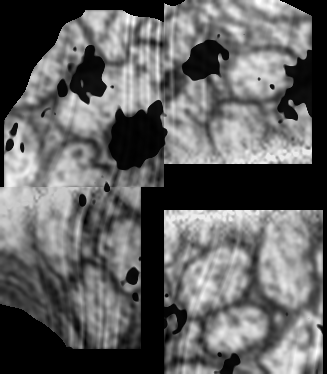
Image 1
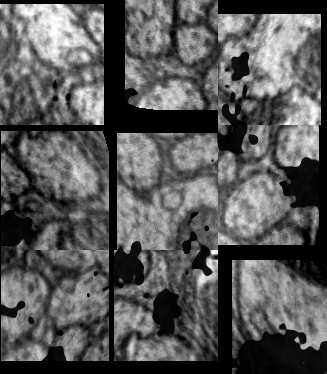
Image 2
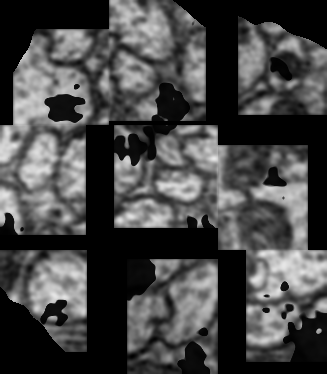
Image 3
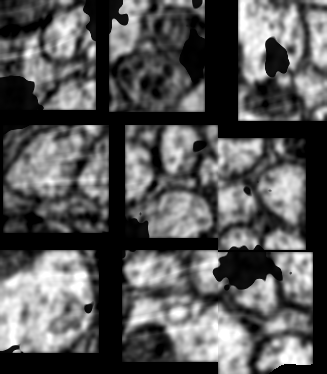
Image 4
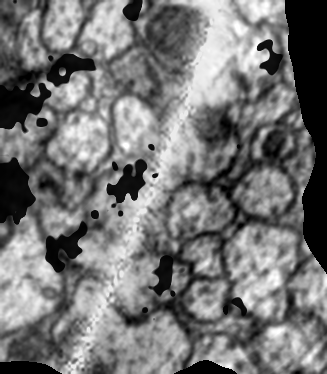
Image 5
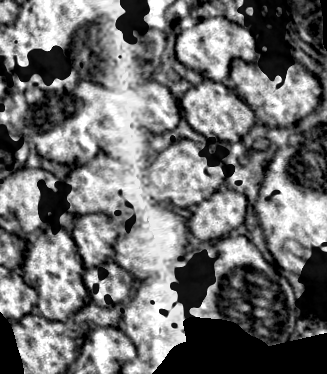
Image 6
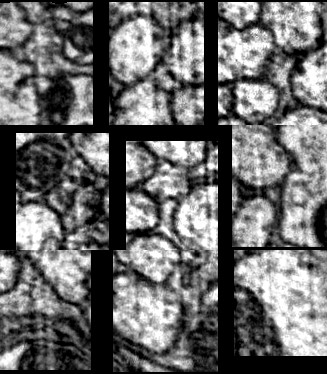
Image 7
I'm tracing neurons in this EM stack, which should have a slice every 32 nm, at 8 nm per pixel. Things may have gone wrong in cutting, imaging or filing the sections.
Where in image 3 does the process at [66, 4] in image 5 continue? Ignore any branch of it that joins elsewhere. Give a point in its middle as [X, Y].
[261, 326]

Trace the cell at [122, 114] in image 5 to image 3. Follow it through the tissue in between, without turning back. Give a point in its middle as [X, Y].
[183, 186]

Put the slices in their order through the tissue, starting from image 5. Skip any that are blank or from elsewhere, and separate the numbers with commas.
5, 1, 7, 2, 4, 6, 3

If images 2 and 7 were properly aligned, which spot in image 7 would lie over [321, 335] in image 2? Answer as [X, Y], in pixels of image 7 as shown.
[318, 323]

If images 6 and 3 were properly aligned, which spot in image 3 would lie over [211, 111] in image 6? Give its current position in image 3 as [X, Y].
[147, 222]

